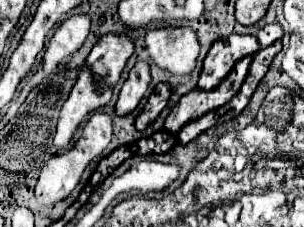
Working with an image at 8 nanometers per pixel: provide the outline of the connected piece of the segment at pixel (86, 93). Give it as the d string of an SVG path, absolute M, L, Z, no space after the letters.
M87 67L81 69L77 83L71 89L69 99L65 101L65 105L61 107L61 115L59 115L59 123L57 123L57 133L55 133L55 147L65 149L71 141L71 137L75 135L79 123L99 111L103 105L107 105L111 99L111 89L105 89L103 93L95 91L93 85L93 77L89 73Z

